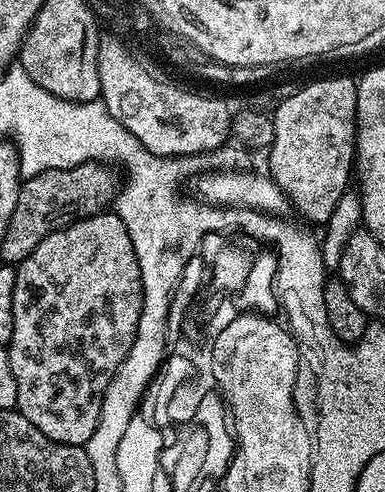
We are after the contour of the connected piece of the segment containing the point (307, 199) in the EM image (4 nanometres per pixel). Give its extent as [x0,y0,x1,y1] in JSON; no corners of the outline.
[268,75,358,221]

